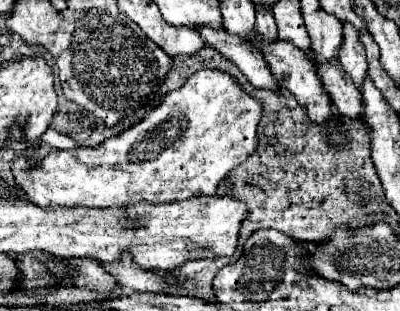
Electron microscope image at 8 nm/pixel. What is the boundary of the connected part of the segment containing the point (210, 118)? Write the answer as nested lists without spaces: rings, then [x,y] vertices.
[[[198,70],[190,76],[190,80],[186,80],[186,84],[174,92],[170,92],[162,104],[158,108],[154,108],[142,122],[138,122],[134,128],[128,128],[124,130],[122,134],[118,136],[112,136],[108,140],[104,140],[98,148],[72,148],[72,150],[58,150],[58,152],[52,152],[48,154],[42,162],[36,162],[36,164],[30,164],[28,158],[24,156],[16,156],[14,162],[12,162],[12,172],[14,172],[14,178],[16,178],[16,184],[26,192],[26,198],[30,198],[34,204],[42,206],[42,208],[50,208],[52,206],[86,206],[86,208],[110,208],[110,206],[126,206],[126,204],[136,204],[136,202],[170,202],[170,200],[186,200],[190,196],[196,196],[196,194],[216,194],[216,188],[220,186],[220,182],[224,180],[226,172],[230,172],[234,166],[238,166],[240,162],[244,162],[252,152],[254,148],[258,146],[258,140],[256,140],[256,126],[260,122],[260,116],[262,116],[262,106],[250,96],[246,96],[238,82],[220,72],[220,70]]]

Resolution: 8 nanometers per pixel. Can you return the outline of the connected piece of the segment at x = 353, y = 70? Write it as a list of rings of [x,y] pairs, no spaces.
[[[344,24],[344,42],[338,60],[344,72],[352,78],[354,86],[360,88],[366,78],[366,56],[364,56],[364,46],[360,42],[360,36],[358,32],[354,32],[352,24]]]

